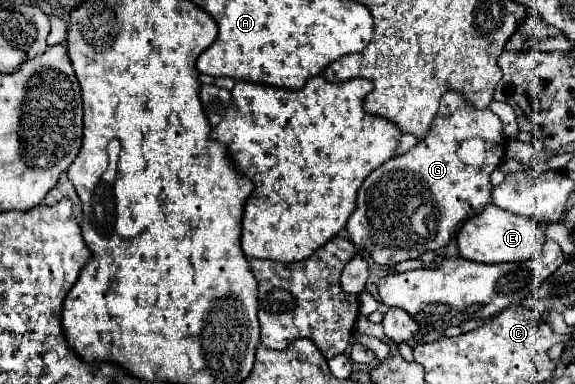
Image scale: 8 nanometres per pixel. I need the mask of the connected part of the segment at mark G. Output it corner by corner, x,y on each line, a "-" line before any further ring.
448,90
442,96
440,112
432,122
430,132
406,154
394,156
376,168
358,190
358,204
348,220
348,238
370,252
372,260
382,266
392,266
402,260
418,258
428,250
438,250
450,242
456,226
470,214
478,214
490,204
490,172
504,162
506,138
500,118
490,108
474,108
462,92

